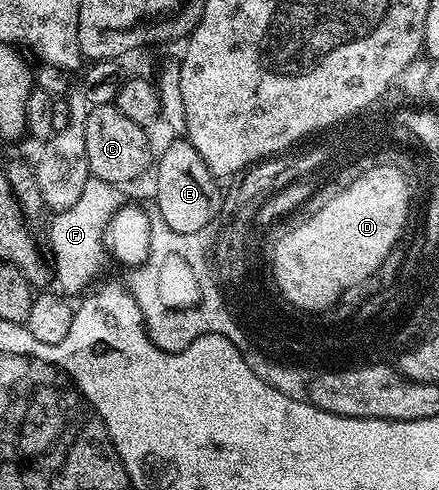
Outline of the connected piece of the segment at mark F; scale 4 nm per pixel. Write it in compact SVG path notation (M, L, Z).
M91 177L84 185L84 193L80 193L80 201L76 201L72 209L64 209L53 216L54 220L50 223L51 252L49 251L52 256L52 275L56 283L59 283L57 286L67 296L81 296L91 286L89 283L97 277L98 270L102 267L104 236L111 226L111 220L124 203L121 193L123 192L117 186Z

